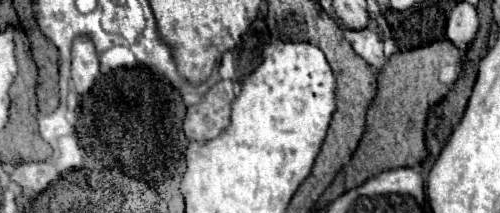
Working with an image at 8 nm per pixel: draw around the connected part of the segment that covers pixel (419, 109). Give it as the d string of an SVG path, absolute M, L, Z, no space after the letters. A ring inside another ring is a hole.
M450 40L396 52L386 60L378 74L378 94L368 110L366 132L348 166L356 184L364 184L368 178L392 168L418 166L426 158L424 130L428 110L450 92L450 86L438 80L438 74L446 64L460 64L460 50L450 44Z

